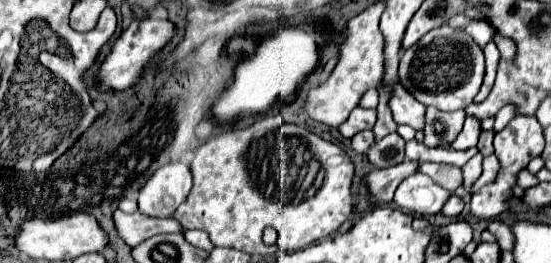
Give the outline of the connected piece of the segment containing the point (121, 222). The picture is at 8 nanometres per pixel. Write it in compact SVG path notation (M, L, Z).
M117 209L113 213L115 227L119 235L125 239L127 245L135 247L143 243L145 239L157 235L157 233L173 233L173 231L183 231L181 223L177 219L159 219L159 217L147 217L143 213L123 213Z

